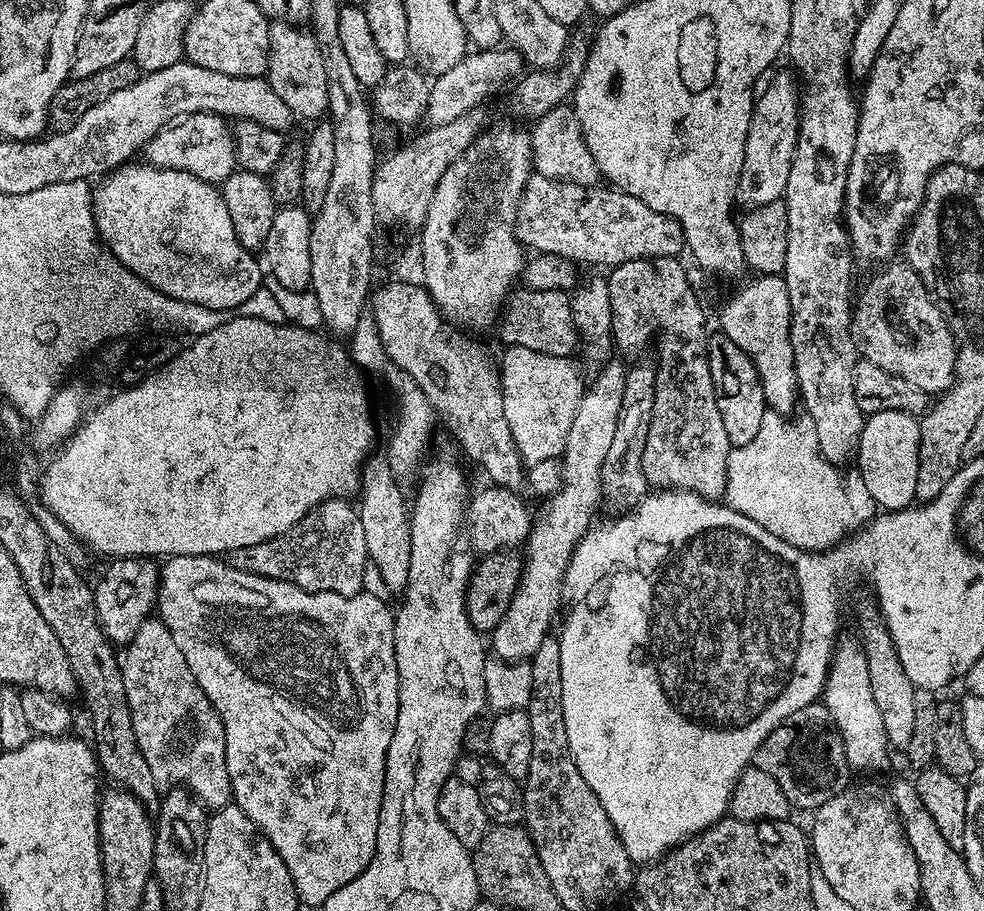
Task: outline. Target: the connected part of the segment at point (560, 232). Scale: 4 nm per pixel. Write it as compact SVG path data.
M539 174L528 177L524 188L524 197L514 221L516 237L525 249L546 256L561 256L565 260L584 264L608 264L615 266L638 258L679 257L685 251L684 228L674 218L650 210L646 202L611 186L593 186L587 188L574 182L546 178Z

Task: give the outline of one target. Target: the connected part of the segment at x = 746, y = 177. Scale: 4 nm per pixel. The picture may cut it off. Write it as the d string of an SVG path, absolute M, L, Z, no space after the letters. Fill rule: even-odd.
M777 71L770 82L770 90L754 100L738 193L739 203L748 208L757 208L766 202L781 199L786 190L786 178L790 178L790 166L800 137L801 89L797 77L788 72Z

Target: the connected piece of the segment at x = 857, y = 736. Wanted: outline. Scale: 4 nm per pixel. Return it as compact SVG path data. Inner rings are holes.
M841 639L833 652L822 703L830 710L831 717L842 734L847 762L853 771L878 772L889 764L892 748L886 738L882 714L874 701L868 660L863 647L855 639L852 640Z

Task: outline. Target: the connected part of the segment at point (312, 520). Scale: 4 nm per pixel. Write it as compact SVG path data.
M344 498L324 500L317 508L311 508L290 530L231 553L232 567L262 578L285 580L307 592L353 596L365 591L364 571L370 568L366 534L362 530L359 511L348 504L351 503Z

